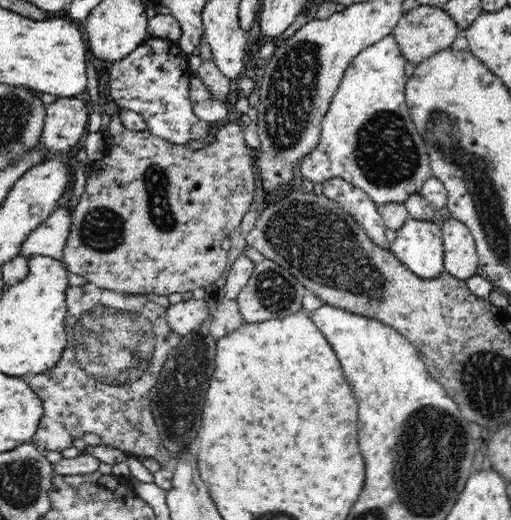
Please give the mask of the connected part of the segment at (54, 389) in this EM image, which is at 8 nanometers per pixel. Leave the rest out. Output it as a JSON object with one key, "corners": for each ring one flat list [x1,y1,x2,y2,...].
{"corners":[[91,282,83,286,68,285,65,300,67,346,53,370,25,380,43,405,43,416,33,436,33,443,43,451,62,453,74,446,75,440,83,439,87,434,96,434,105,445,117,448,128,456,147,457,159,461,163,466,171,466,172,453,161,443,150,406,150,393,154,390,161,369,182,337,169,326,167,309,150,301,145,295,125,296,99,288]]}

